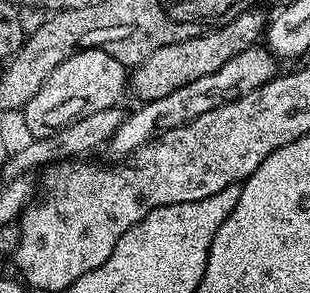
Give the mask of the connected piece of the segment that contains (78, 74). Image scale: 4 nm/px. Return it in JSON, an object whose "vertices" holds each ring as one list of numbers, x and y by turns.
{"vertices":[[85,48,82,52,72,54,32,94,27,102,26,128,31,137,47,136,61,128,67,128,80,118,88,118,88,114,96,114,96,110,108,110,119,103,118,99,128,92,128,68,116,58,112,58,99,48]]}

